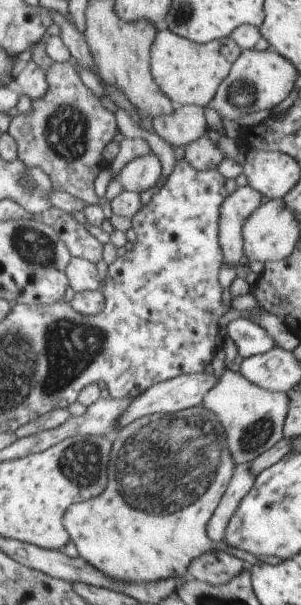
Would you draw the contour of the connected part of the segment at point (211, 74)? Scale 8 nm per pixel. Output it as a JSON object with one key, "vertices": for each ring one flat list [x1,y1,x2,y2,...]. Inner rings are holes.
{"vertices":[[163,27,152,46,152,72,160,88,176,107,180,105,210,105,217,88,227,75,233,62,242,53,234,38,225,37,208,43,191,42]]}

